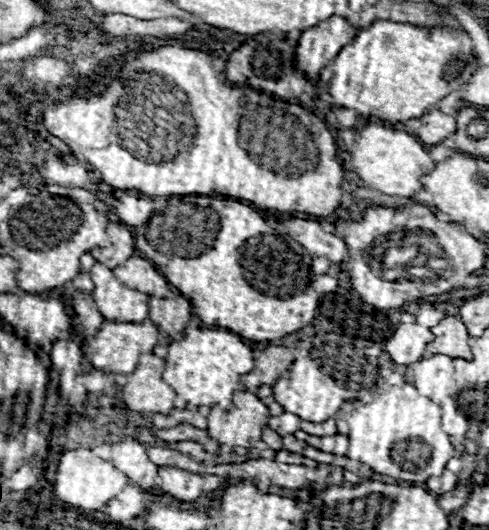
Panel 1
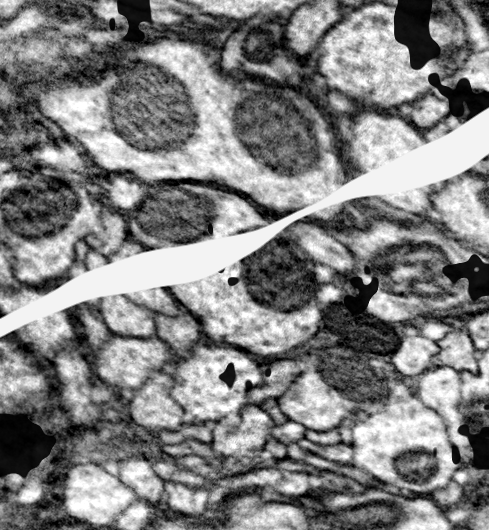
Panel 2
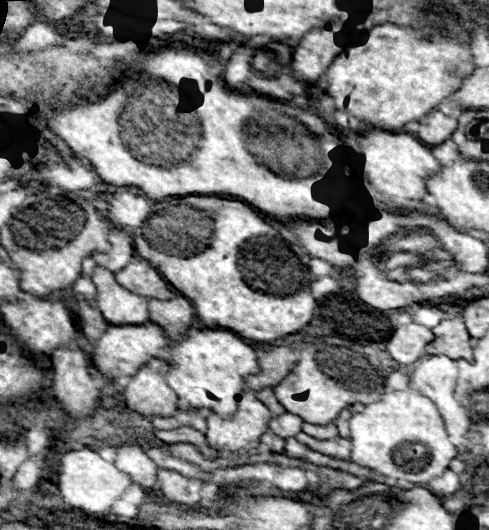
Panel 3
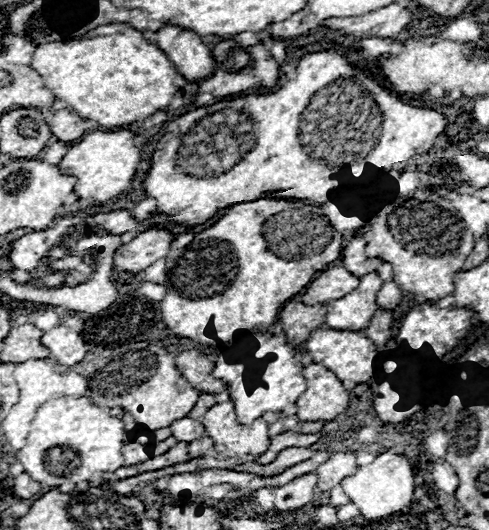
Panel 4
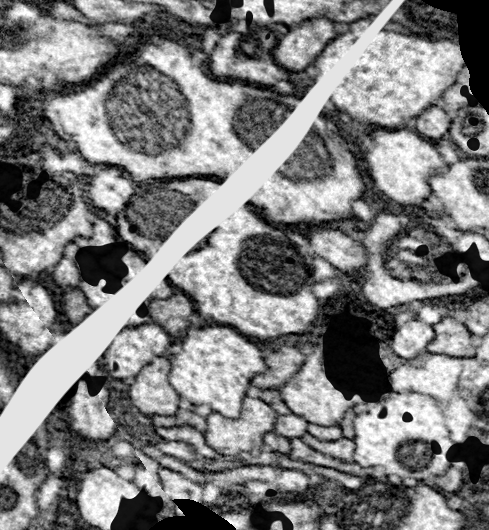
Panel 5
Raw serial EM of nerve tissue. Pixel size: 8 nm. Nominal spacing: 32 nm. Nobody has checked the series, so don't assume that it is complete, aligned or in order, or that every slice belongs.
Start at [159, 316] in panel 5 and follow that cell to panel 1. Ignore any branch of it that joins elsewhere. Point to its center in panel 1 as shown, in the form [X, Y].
[169, 315]

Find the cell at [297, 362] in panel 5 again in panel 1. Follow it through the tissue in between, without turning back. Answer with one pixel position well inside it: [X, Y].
[273, 360]

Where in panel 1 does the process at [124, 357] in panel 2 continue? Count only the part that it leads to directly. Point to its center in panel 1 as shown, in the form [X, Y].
[117, 346]

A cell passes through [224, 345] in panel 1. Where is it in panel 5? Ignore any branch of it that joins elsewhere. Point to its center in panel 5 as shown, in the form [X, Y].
[215, 370]

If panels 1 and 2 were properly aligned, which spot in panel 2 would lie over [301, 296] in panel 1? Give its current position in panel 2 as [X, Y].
[306, 307]

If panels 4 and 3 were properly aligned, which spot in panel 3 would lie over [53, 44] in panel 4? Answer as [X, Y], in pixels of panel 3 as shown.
[449, 47]

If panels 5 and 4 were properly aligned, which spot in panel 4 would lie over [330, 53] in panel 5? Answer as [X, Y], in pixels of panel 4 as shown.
[161, 64]

